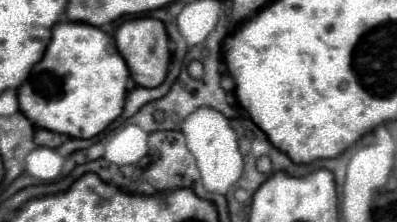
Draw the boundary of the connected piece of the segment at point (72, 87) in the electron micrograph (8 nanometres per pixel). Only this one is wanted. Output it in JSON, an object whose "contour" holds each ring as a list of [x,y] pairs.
{"contour":[[[59,22],[45,58],[33,66],[27,82],[17,90],[21,112],[39,128],[73,138],[93,138],[103,132],[125,106],[129,68],[113,36],[83,22]]]}

